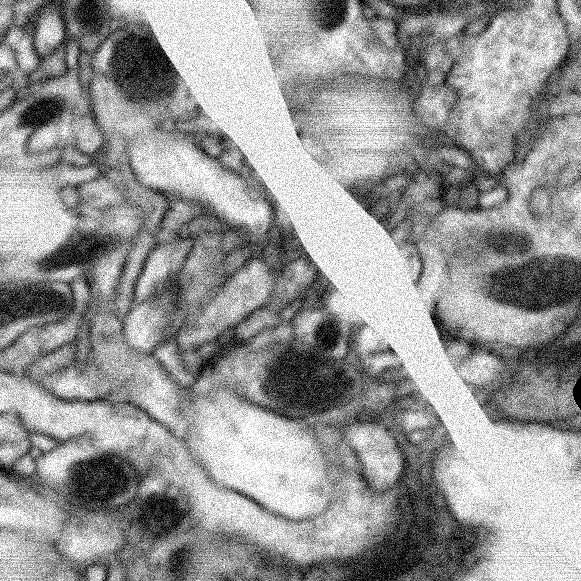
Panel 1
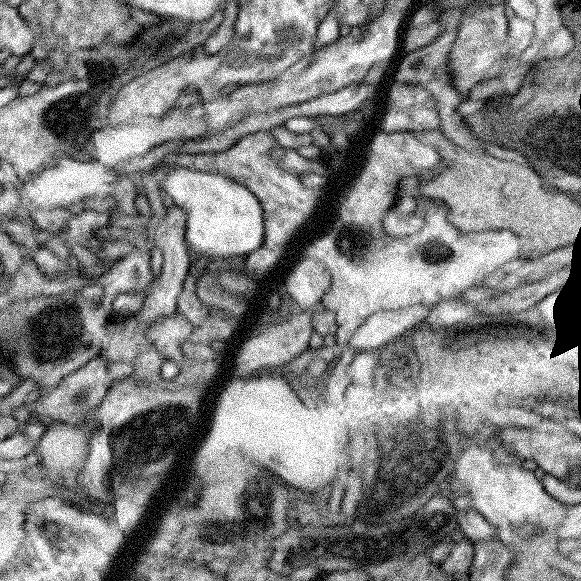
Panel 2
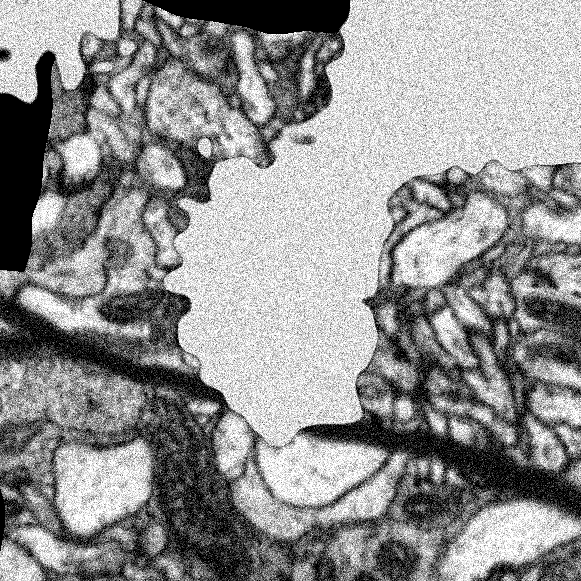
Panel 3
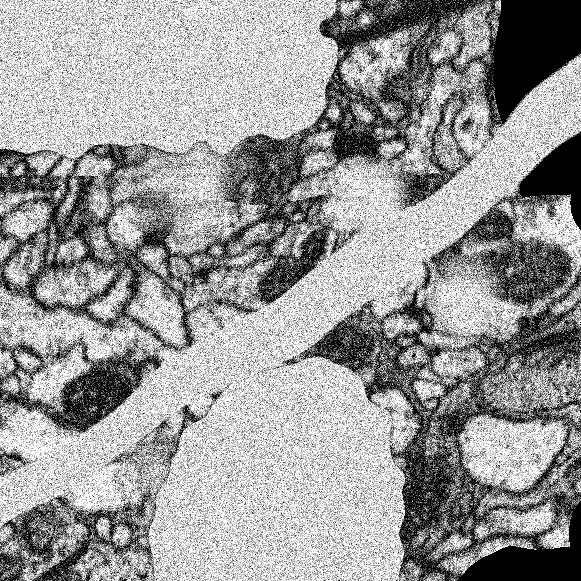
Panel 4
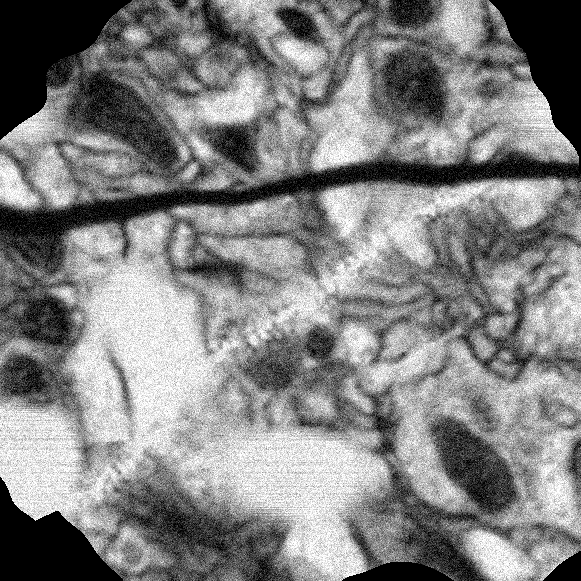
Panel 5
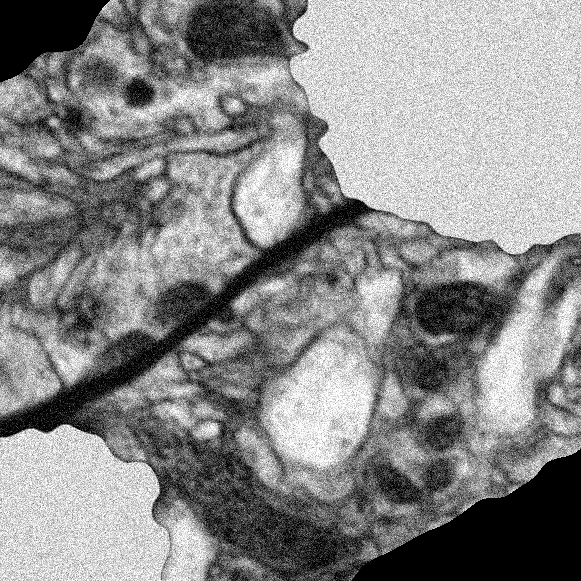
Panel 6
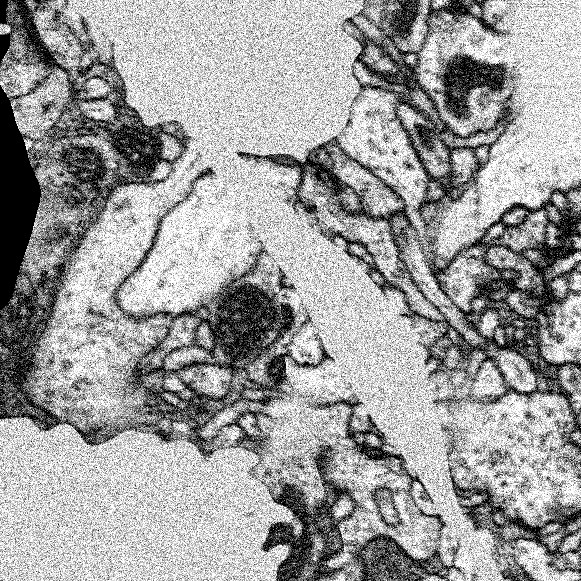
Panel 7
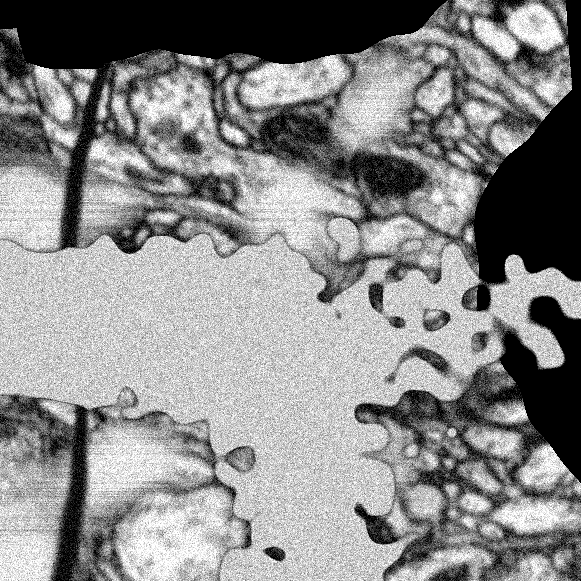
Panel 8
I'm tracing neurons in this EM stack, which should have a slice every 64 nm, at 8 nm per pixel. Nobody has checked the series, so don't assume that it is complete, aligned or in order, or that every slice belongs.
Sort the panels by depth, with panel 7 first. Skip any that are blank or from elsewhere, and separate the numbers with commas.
7, 5, 1, 4, 3, 6, 8, 2

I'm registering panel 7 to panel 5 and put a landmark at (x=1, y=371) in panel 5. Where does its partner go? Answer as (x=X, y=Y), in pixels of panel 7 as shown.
(x=76, y=151)

